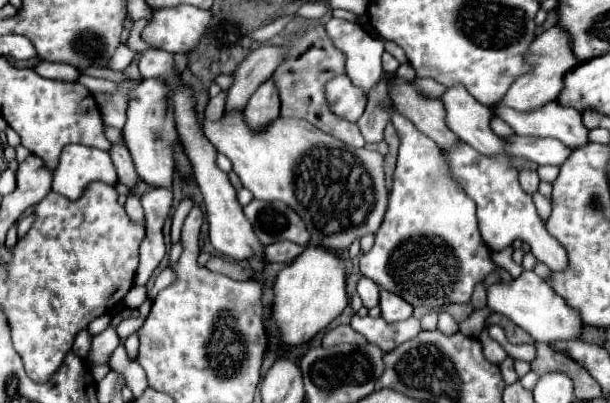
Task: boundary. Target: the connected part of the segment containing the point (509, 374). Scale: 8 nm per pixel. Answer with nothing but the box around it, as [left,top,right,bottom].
[499,357,517,383]

